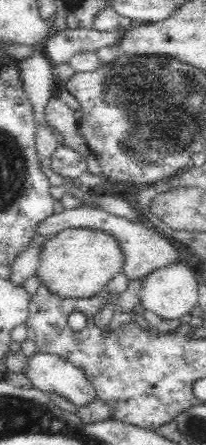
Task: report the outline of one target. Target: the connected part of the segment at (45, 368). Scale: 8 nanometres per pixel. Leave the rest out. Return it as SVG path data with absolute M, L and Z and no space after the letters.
M37 351L27 356L23 374L33 387L65 396L76 407L85 406L96 397L95 389L83 370L55 354Z

